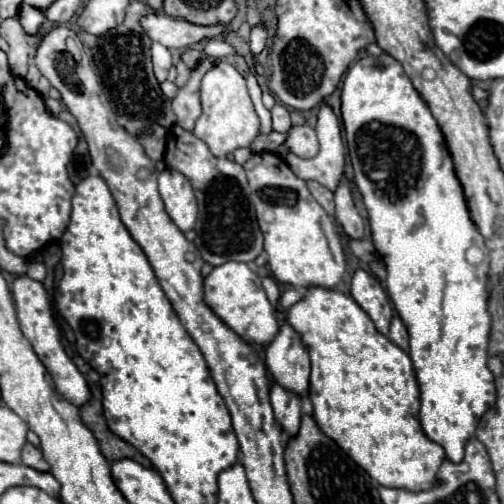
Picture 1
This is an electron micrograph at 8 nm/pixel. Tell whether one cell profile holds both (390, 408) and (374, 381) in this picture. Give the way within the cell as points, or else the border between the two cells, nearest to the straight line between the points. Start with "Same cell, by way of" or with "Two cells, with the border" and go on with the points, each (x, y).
Same cell, by way of (376, 391)

